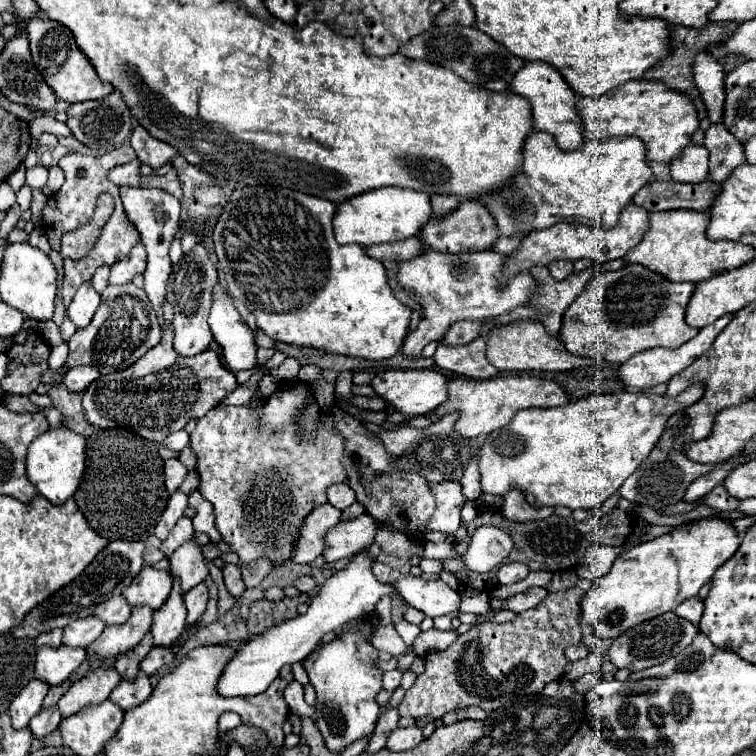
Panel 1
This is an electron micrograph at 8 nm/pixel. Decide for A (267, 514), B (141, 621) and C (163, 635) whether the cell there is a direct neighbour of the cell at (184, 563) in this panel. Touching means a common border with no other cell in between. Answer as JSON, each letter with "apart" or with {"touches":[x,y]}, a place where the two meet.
{"A":"apart","B":"apart","C":{"touches":[179,583]}}

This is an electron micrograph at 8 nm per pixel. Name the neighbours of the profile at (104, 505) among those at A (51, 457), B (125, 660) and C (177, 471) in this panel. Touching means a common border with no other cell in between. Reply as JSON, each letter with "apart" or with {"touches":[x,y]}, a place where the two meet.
{"A":{"touches":[84,467]},"B":"apart","C":{"touches":[164,479]}}

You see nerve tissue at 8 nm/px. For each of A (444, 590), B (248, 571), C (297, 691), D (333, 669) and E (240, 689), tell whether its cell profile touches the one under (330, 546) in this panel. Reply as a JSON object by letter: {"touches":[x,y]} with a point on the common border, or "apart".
{"A":"apart","B":"apart","C":"apart","D":"apart","E":{"touches":[359,551]}}

